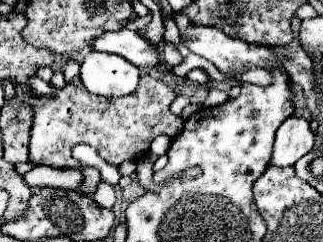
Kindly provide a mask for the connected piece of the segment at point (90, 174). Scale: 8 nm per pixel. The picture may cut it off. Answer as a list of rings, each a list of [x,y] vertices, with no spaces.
[[[81,167],[81,173],[83,173],[83,183],[81,183],[81,189],[77,189],[77,193],[85,193],[85,195],[93,195],[101,177],[99,177],[99,171],[97,169],[87,169],[87,167]]]

